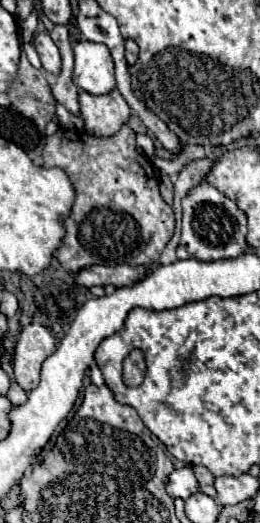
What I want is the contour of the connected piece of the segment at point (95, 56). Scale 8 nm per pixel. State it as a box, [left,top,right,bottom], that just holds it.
[73,41,115,95]

